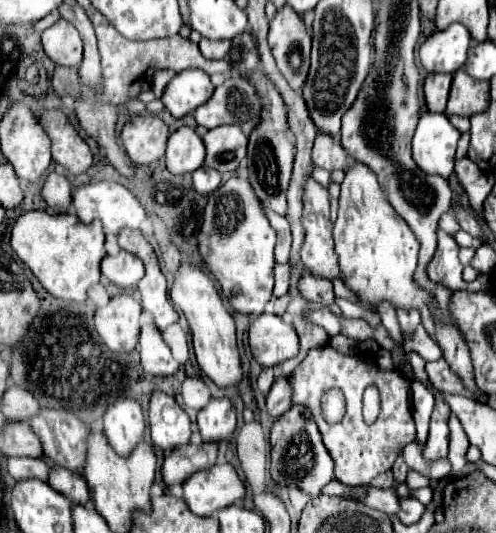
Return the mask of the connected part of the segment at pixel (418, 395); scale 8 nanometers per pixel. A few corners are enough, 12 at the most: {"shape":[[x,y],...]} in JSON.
{"shape":[[418,381],[410,387],[416,443],[426,445],[434,395]]}

